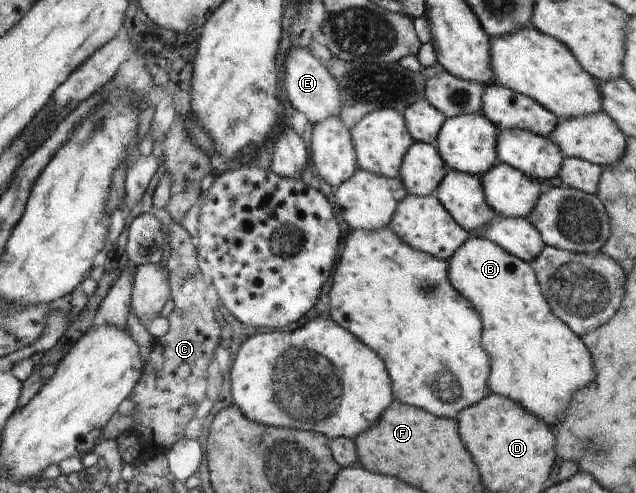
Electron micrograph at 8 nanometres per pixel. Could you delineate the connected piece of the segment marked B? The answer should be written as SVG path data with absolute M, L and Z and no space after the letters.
M472 235L448 263L452 287L469 300L482 320L481 346L489 355L491 365L488 376L490 392L508 396L551 428L561 423L576 392L595 380L595 364L584 341L550 309L532 265L508 253L492 240Z

